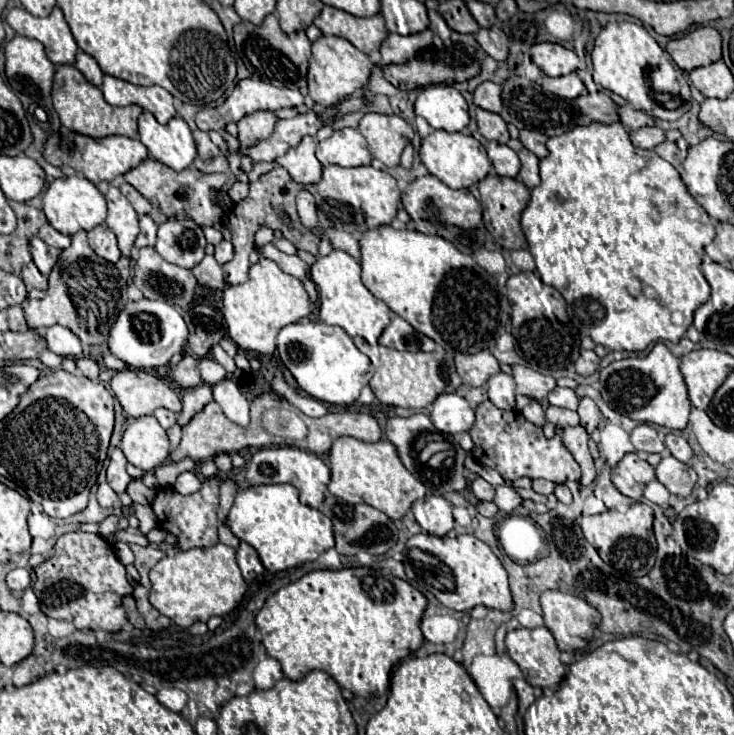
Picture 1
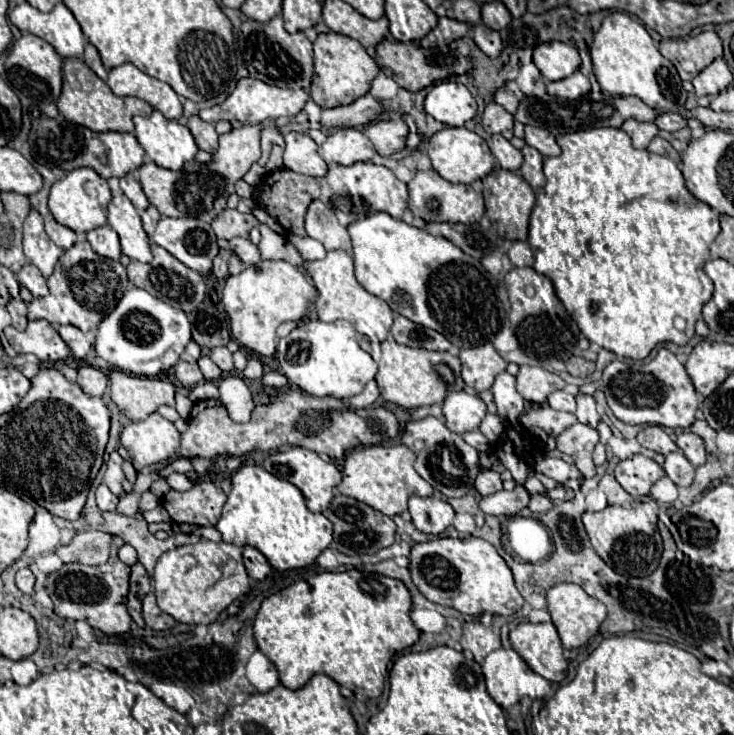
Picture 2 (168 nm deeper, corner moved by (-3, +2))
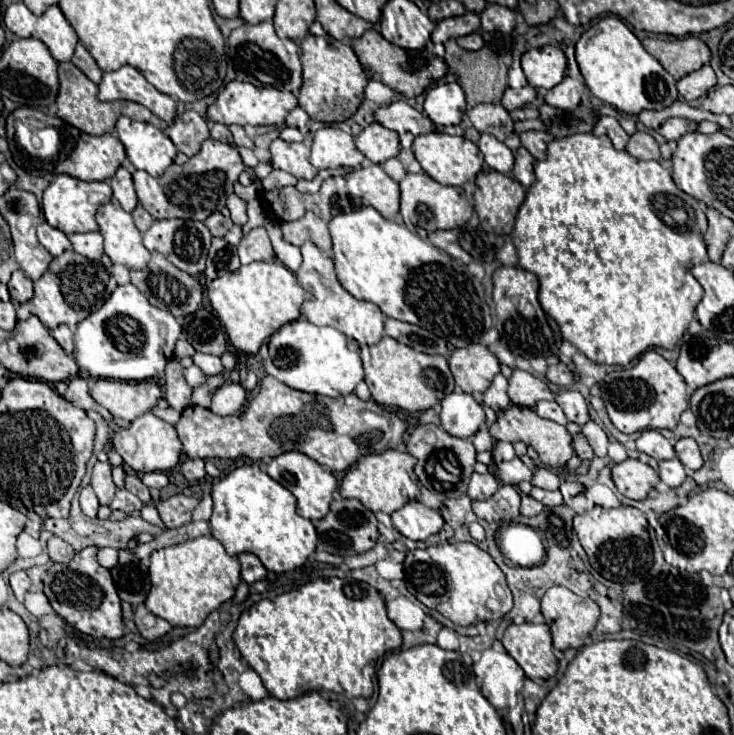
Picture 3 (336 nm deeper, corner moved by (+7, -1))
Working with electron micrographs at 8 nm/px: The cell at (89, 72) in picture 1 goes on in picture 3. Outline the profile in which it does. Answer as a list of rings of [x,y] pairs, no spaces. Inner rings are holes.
[[[80,43],[76,45],[72,63],[74,63],[88,79],[92,79],[94,83],[100,83],[100,79],[102,79],[102,69],[100,69],[98,63],[92,59],[92,55],[86,51],[84,45],[80,45]]]

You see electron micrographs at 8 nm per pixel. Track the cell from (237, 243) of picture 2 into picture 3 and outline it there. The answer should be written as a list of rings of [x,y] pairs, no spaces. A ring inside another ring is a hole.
[[[256,227],[242,237],[238,245],[238,255],[244,265],[252,261],[274,261],[276,259],[276,253],[272,249],[272,243],[264,227]]]

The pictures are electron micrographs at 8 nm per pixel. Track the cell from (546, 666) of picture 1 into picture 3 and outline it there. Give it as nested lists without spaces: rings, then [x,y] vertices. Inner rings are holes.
[[[510,625],[502,637],[504,649],[530,679],[552,679],[558,671],[548,625]]]

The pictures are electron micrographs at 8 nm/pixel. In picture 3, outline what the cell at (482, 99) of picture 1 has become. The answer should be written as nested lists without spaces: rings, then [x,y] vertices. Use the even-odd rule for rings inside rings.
[[[530,85],[522,87],[522,89],[506,89],[504,97],[502,97],[502,105],[512,111],[512,109],[520,109],[520,107],[526,107],[528,103],[532,103],[536,99],[538,91]]]

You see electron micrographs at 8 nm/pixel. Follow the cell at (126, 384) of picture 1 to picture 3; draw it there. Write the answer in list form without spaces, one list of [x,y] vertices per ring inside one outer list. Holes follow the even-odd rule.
[[[98,379],[90,393],[98,405],[106,407],[112,415],[122,417],[124,421],[134,421],[136,417],[144,415],[162,397],[156,381],[126,383],[114,379]]]

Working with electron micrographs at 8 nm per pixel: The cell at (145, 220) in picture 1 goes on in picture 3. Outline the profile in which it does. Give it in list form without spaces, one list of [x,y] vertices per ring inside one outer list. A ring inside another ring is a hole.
[[[138,205],[138,207],[132,211],[132,217],[134,217],[134,223],[136,223],[136,227],[138,227],[140,233],[144,233],[144,231],[154,223],[152,215],[150,215],[142,205]]]

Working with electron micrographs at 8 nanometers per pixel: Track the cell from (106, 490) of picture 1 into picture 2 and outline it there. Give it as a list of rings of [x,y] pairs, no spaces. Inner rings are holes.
[[[100,484],[96,488],[96,502],[100,510],[116,510],[118,506],[118,496],[110,492],[110,488],[106,484]]]

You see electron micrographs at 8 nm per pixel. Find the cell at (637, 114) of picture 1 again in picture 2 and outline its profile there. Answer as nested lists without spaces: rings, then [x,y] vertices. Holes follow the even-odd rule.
[[[662,112],[662,114],[658,114],[658,118],[654,120],[654,124],[656,124],[660,130],[676,132],[676,130],[680,130],[680,128],[686,126],[686,120],[684,120],[680,114],[674,114],[674,112]]]

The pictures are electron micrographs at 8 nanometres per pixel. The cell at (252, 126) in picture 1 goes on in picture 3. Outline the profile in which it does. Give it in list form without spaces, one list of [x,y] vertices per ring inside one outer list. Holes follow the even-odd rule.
[[[208,139],[200,147],[200,151],[192,155],[184,165],[172,163],[160,177],[152,177],[144,171],[136,171],[132,177],[138,201],[154,219],[180,217],[180,219],[204,221],[208,215],[222,211],[222,207],[226,205],[226,197],[234,191],[232,185],[238,181],[238,175],[242,171],[244,163],[232,145]]]

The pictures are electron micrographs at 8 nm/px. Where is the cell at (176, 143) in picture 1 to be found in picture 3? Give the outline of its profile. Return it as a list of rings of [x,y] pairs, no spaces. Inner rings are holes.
[[[120,117],[116,121],[116,133],[126,149],[128,161],[152,177],[160,177],[178,153],[174,143],[152,123]]]

